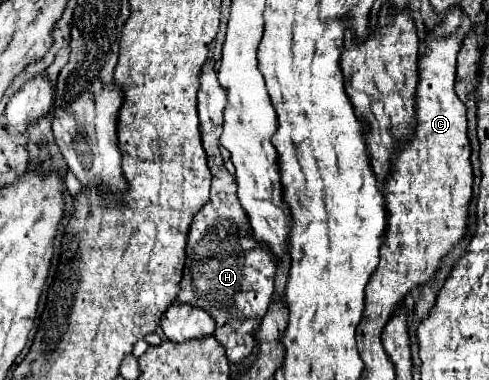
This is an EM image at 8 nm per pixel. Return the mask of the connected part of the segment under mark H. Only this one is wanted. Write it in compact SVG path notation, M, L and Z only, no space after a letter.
M200 91L198 97L198 117L200 117L200 133L202 133L202 145L208 155L208 167L212 173L212 189L210 189L210 199L208 203L196 213L196 217L190 223L188 229L188 239L186 239L186 265L184 265L184 275L180 281L180 293L178 301L180 303L190 303L196 307L204 307L214 321L216 321L216 331L214 337L220 341L220 345L226 349L228 361L230 363L240 363L244 361L252 349L254 349L254 335L252 331L260 325L262 317L266 315L266 309L272 301L274 293L274 271L276 271L276 261L272 259L272 253L264 243L256 243L252 239L252 227L248 223L248 215L244 215L244 209L240 207L238 195L236 195L236 179L226 171L222 155L220 155L220 135L222 135L222 109L226 105L226 99L222 101L220 97L202 97L204 91Z

